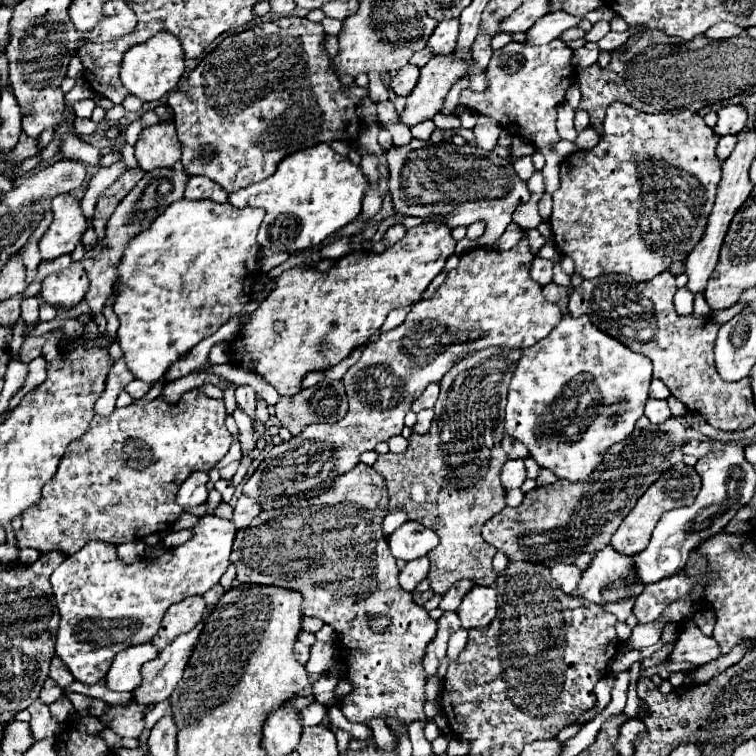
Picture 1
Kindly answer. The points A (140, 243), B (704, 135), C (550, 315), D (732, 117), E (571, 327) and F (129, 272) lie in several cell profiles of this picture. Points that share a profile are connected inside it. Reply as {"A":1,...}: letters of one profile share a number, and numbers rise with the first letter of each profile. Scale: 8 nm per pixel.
{"A":1,"B":2,"C":3,"D":4,"E":5,"F":1}

